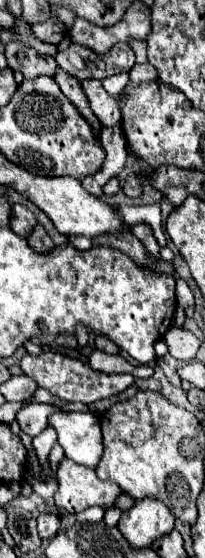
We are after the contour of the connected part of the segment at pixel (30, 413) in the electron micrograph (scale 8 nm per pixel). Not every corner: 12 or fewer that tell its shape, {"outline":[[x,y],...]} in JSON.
{"outline":[[34,403],[16,413],[22,431],[30,437],[40,435],[58,405]]}

